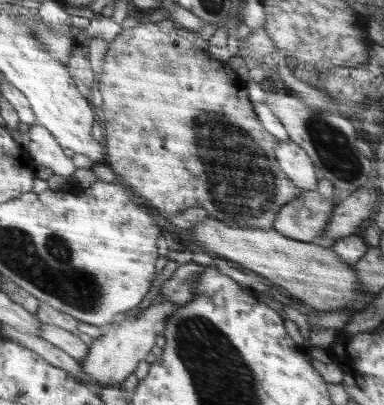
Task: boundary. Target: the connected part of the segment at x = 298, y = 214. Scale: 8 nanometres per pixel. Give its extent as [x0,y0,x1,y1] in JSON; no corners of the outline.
[273,189,336,242]

